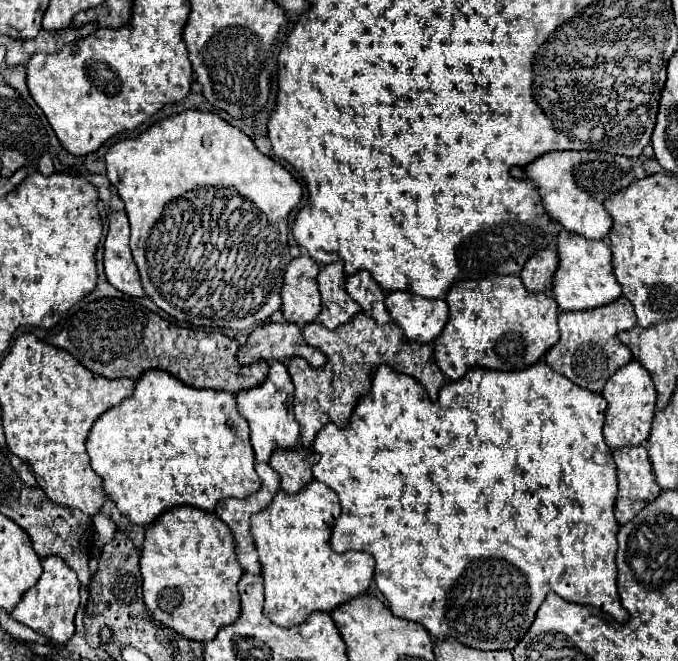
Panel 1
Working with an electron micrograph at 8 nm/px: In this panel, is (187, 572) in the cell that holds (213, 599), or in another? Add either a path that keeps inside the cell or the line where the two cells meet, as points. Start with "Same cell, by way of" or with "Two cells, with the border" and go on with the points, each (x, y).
Same cell, by way of (201, 569)

